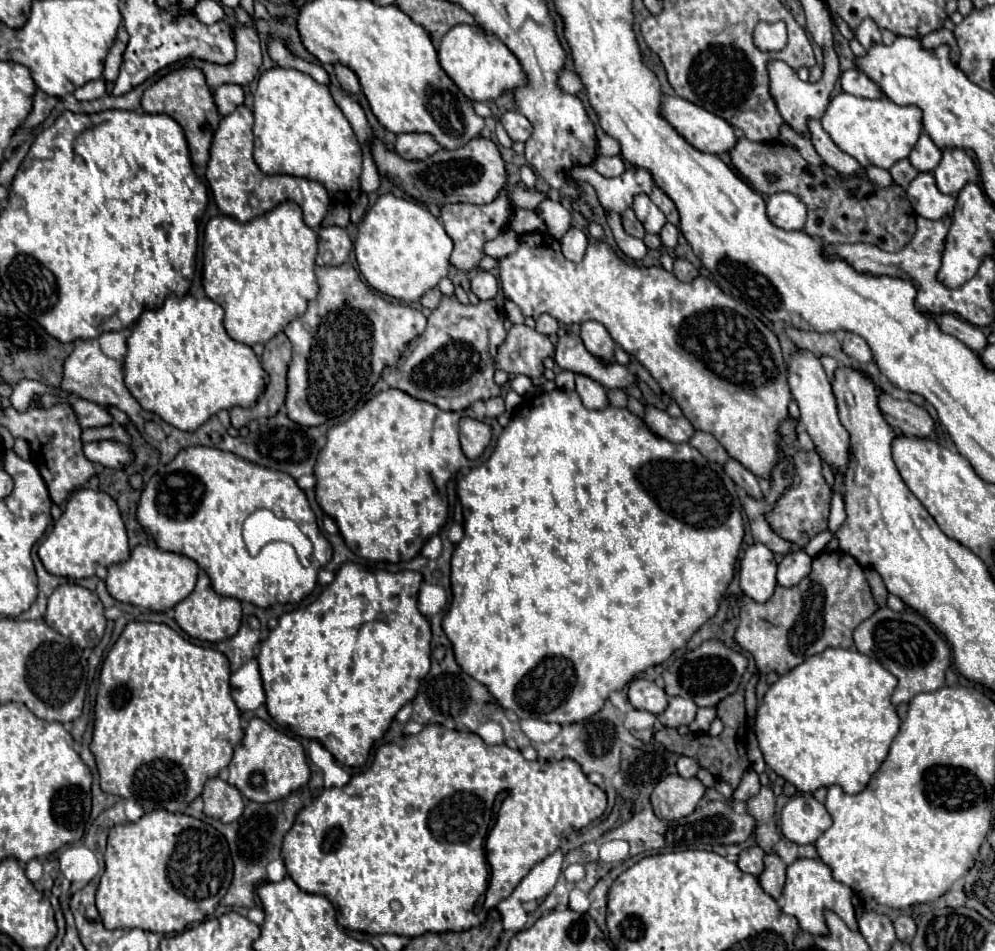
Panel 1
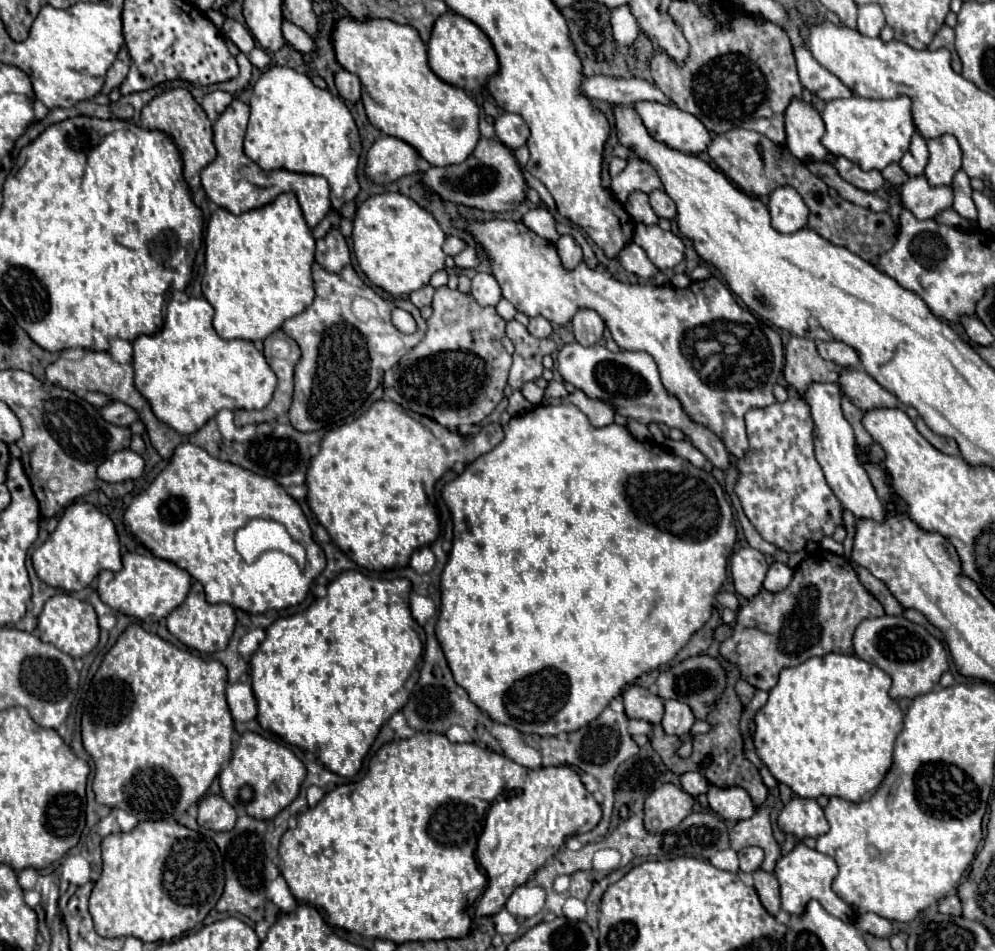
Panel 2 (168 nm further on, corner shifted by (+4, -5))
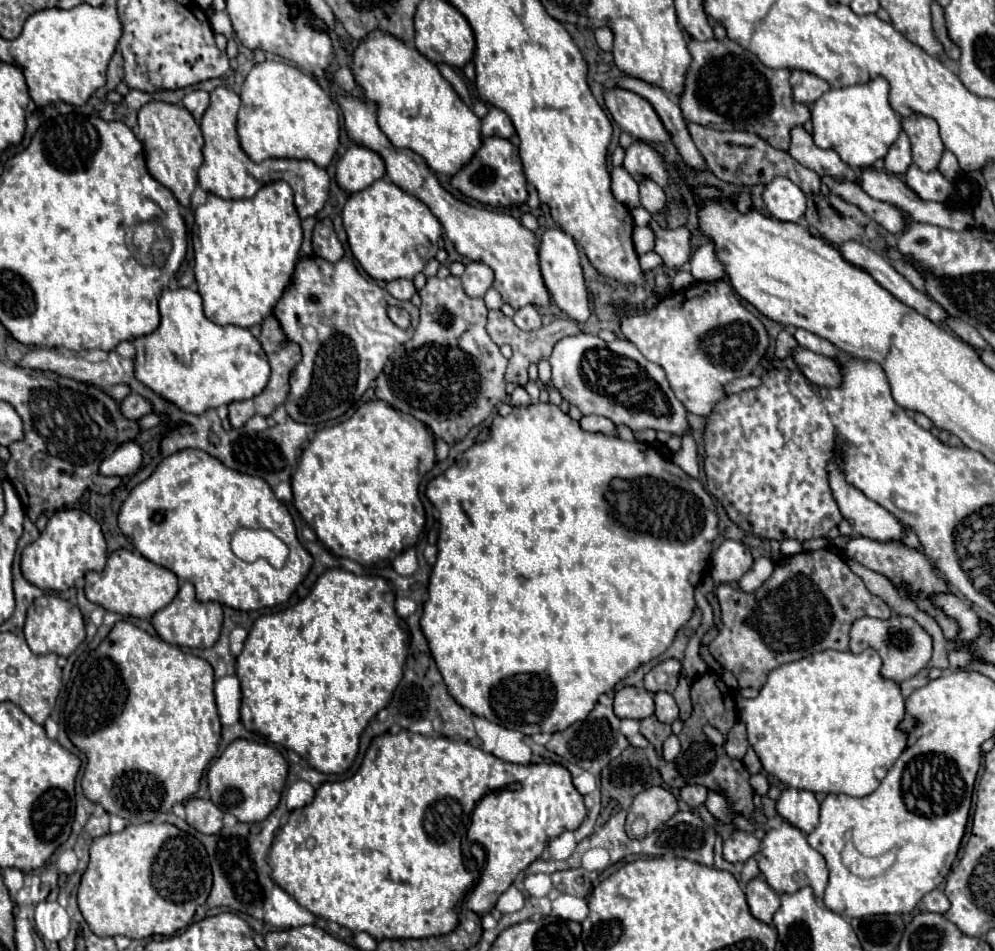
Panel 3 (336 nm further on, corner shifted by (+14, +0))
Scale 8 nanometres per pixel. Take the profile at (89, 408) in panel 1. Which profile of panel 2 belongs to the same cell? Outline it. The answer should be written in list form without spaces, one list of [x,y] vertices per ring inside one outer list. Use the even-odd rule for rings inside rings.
[[[110,402],[102,408],[98,408],[98,414],[102,414],[102,418],[106,418],[106,422],[114,424],[114,426],[130,426],[132,422],[138,420],[136,410],[132,410],[130,406],[122,404],[122,402]]]

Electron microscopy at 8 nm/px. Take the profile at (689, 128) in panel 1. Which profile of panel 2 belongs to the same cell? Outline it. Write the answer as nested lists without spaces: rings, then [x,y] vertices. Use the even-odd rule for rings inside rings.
[[[636,102],[634,110],[640,114],[648,132],[668,144],[674,150],[700,154],[706,152],[712,142],[712,134],[694,118],[694,114],[686,114],[674,104],[660,102]]]

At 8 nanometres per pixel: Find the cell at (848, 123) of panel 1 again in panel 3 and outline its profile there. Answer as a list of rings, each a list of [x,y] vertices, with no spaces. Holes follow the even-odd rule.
[[[874,77],[868,83],[830,89],[824,93],[812,105],[814,143],[822,149],[836,151],[840,159],[854,169],[870,167],[876,159],[882,159],[902,131],[900,117],[888,103],[888,91],[888,81],[884,81],[884,77]]]

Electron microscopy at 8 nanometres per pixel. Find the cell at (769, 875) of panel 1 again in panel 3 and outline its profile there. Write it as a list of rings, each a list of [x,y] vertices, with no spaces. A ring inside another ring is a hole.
[[[760,877],[752,879],[746,885],[746,901],[750,905],[750,913],[762,921],[762,923],[772,923],[774,913],[780,907],[780,895]]]

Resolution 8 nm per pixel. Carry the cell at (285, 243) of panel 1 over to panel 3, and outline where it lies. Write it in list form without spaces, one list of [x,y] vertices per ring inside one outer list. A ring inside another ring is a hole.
[[[272,181],[264,185],[250,199],[222,199],[214,193],[208,193],[204,205],[194,211],[192,227],[192,247],[194,247],[194,273],[198,283],[198,293],[204,299],[204,313],[218,325],[238,325],[252,327],[262,323],[266,315],[272,313],[274,305],[282,297],[290,277],[294,273],[298,251],[302,245],[302,227],[300,217],[294,207],[292,189],[286,181]]]

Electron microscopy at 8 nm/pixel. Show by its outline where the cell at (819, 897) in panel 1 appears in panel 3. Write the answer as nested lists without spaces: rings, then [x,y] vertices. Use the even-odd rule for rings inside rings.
[[[782,821],[778,829],[768,829],[764,839],[762,839],[762,849],[756,855],[758,867],[766,879],[766,883],[776,891],[776,893],[792,893],[800,887],[810,885],[814,889],[816,899],[822,899],[826,883],[828,883],[828,869],[824,857],[812,849],[806,841],[806,835],[790,825],[788,821]]]

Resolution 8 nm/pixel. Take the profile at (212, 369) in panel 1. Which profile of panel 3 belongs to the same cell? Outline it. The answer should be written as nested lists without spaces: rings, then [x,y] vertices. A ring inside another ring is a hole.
[[[180,287],[176,291],[164,289],[160,299],[160,327],[144,337],[134,339],[136,347],[136,379],[140,379],[146,387],[172,401],[186,413],[200,415],[206,409],[216,409],[220,405],[252,399],[260,395],[270,379],[270,363],[260,345],[260,341],[250,333],[250,329],[238,325],[216,325],[202,311],[202,297],[198,291],[188,287]]]

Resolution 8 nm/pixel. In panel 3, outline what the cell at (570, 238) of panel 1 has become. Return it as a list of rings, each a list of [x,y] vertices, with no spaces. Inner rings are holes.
[[[546,229],[540,241],[540,271],[546,283],[546,289],[550,291],[554,303],[574,321],[578,323],[586,323],[586,319],[590,317],[590,309],[588,309],[588,293],[584,287],[584,277],[582,277],[582,267],[580,267],[580,253],[576,247],[576,241],[558,229]]]

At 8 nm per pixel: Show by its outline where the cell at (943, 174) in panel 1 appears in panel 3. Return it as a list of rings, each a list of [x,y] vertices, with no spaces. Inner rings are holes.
[[[912,113],[908,117],[902,117],[902,129],[912,143],[912,161],[924,171],[934,171],[944,151],[936,121],[926,115]]]

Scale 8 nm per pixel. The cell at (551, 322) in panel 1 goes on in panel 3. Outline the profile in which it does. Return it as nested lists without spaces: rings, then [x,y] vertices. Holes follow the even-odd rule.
[[[526,305],[520,307],[514,315],[514,323],[522,329],[522,331],[532,331],[532,329],[540,329],[542,327],[542,319],[540,313],[534,305]]]

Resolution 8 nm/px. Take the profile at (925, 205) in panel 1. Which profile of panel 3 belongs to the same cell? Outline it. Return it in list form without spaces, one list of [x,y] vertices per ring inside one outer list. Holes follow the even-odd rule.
[[[914,163],[906,171],[906,185],[914,189],[922,201],[948,201],[954,189],[954,183],[944,179],[938,171],[922,171]]]

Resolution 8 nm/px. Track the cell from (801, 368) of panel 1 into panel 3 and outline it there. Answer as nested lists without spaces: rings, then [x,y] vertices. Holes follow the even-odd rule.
[[[830,465],[828,473],[834,499],[856,535],[880,543],[904,539],[904,525],[890,511],[886,511],[876,501],[868,499],[864,493],[860,493],[860,489],[848,485],[842,471],[836,465]]]

